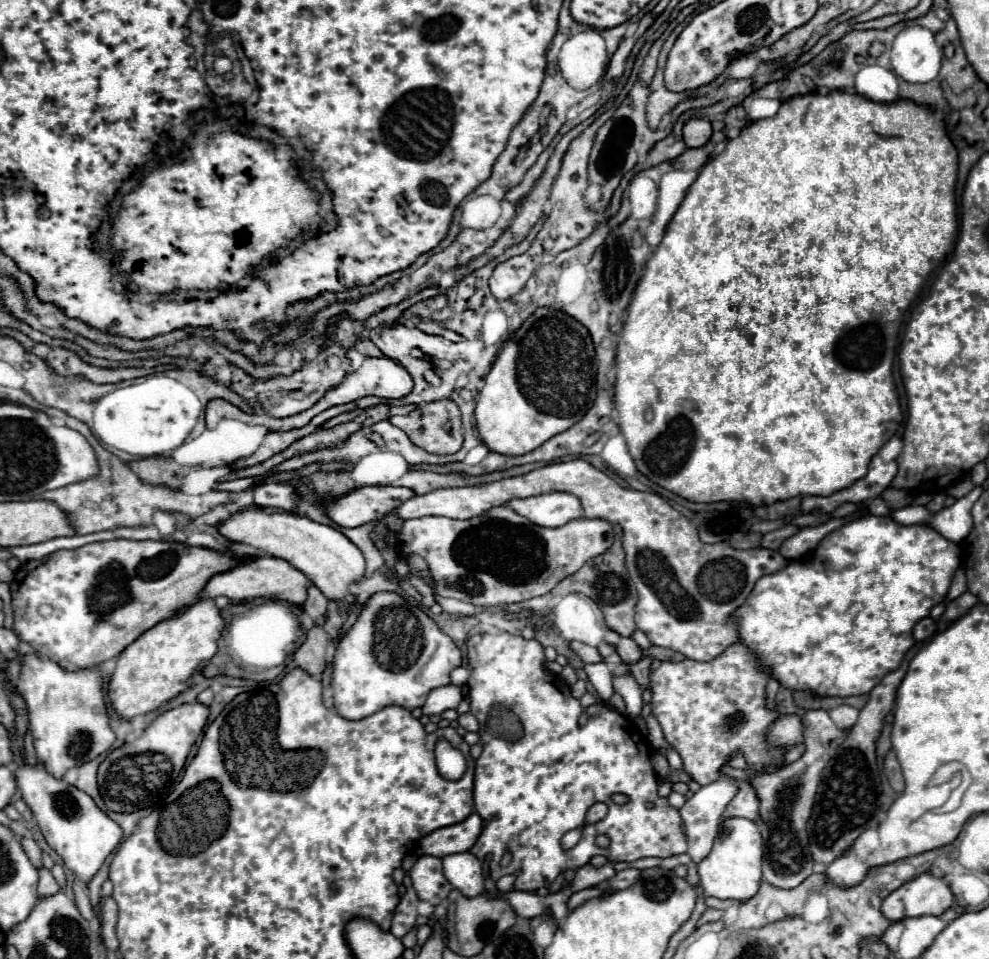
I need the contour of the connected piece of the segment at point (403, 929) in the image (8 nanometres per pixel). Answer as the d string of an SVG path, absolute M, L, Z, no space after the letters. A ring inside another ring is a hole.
M406 883L406 887L408 887L408 891L406 891L406 895L402 897L400 905L396 907L396 913L394 913L394 919L392 919L392 927L390 927L392 935L396 935L396 937L400 937L400 939L414 927L416 917L418 917L416 907L418 907L418 901L420 901L420 899L416 897L412 885Z

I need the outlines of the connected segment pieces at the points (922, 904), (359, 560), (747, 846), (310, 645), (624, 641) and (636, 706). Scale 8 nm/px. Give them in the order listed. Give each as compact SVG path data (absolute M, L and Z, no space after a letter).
M920 873L884 899L882 913L890 921L900 921L906 917L942 915L952 905L954 895L946 879L932 873Z
M250 507L222 521L220 533L230 541L252 545L272 557L288 561L300 569L328 599L354 603L354 597L348 593L348 585L362 579L364 557L360 549L334 527L292 513L266 513L258 507Z
M728 817L722 821L722 831L714 847L702 863L698 863L698 877L706 897L718 899L750 899L756 895L762 877L762 837L758 825L746 817Z
M314 625L308 631L302 647L294 653L296 665L302 667L304 671L308 671L312 677L320 677L326 667L326 659L324 659L326 643L328 643L328 635L322 629L322 625Z
M620 637L614 643L614 649L622 657L622 661L626 661L626 663L636 663L642 657L642 649L630 637Z
M632 675L614 677L614 689L616 689L616 693L622 695L622 699L626 703L626 715L630 719L636 719L642 709L642 689L636 683L636 679Z

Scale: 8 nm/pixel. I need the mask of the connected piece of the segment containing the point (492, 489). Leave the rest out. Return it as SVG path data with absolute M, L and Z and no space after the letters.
M584 459L546 465L522 477L510 477L488 485L434 489L426 495L408 499L394 513L402 519L426 515L470 519L496 505L504 505L514 497L530 497L550 491L570 491L582 501L588 519L606 519L608 523L622 527L626 569L638 591L636 627L644 631L654 645L678 651L686 659L712 661L726 647L738 643L738 627L730 621L730 613L744 603L760 577L770 575L788 563L788 559L778 551L770 549L738 551L726 541L714 545L702 543L696 525L692 525L690 519L678 513L660 495L624 489Z

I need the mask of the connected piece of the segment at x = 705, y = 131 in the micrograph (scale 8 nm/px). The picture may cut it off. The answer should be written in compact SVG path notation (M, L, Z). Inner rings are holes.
M698 117L686 121L686 125L684 125L684 143L686 143L686 147L690 147L690 149L702 147L710 141L710 137L712 137L710 121L698 119Z

